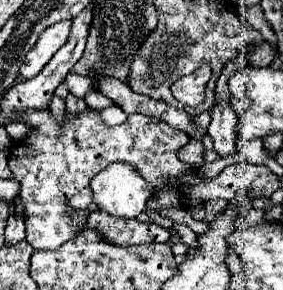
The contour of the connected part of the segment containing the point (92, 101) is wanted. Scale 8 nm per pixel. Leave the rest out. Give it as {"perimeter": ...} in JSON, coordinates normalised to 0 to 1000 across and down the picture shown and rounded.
{"perimeter":[[[325,314],[318,328],[304,328],[304,362],[311,362],[311,376],[339,376],[339,383],[353,383],[353,376],[375,376],[375,369],[389,369],[396,362],[396,348],[382,341],[382,334],[367,334],[367,328],[353,328],[346,314]]]}

